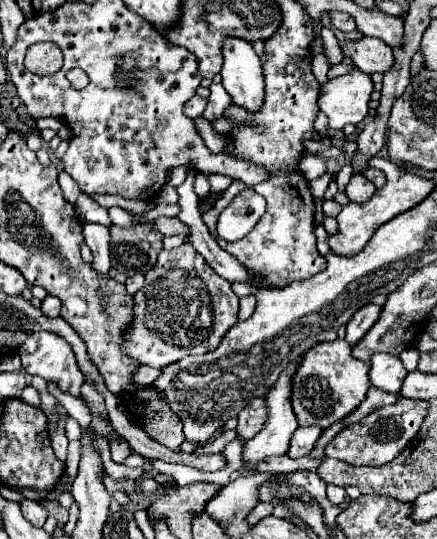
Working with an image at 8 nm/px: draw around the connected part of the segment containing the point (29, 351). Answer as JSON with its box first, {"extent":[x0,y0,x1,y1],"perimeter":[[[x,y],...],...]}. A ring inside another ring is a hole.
{"extent":[19,332,85,396],"perimeter":[[[33,332],[33,334],[27,336],[23,346],[19,348],[19,356],[21,356],[23,368],[31,376],[37,374],[37,376],[41,376],[45,380],[53,380],[53,382],[59,384],[61,390],[65,390],[65,392],[69,392],[73,396],[79,396],[79,388],[83,386],[85,376],[77,366],[77,360],[75,360],[75,354],[73,354],[71,346],[63,338],[59,338],[53,332]]]}

